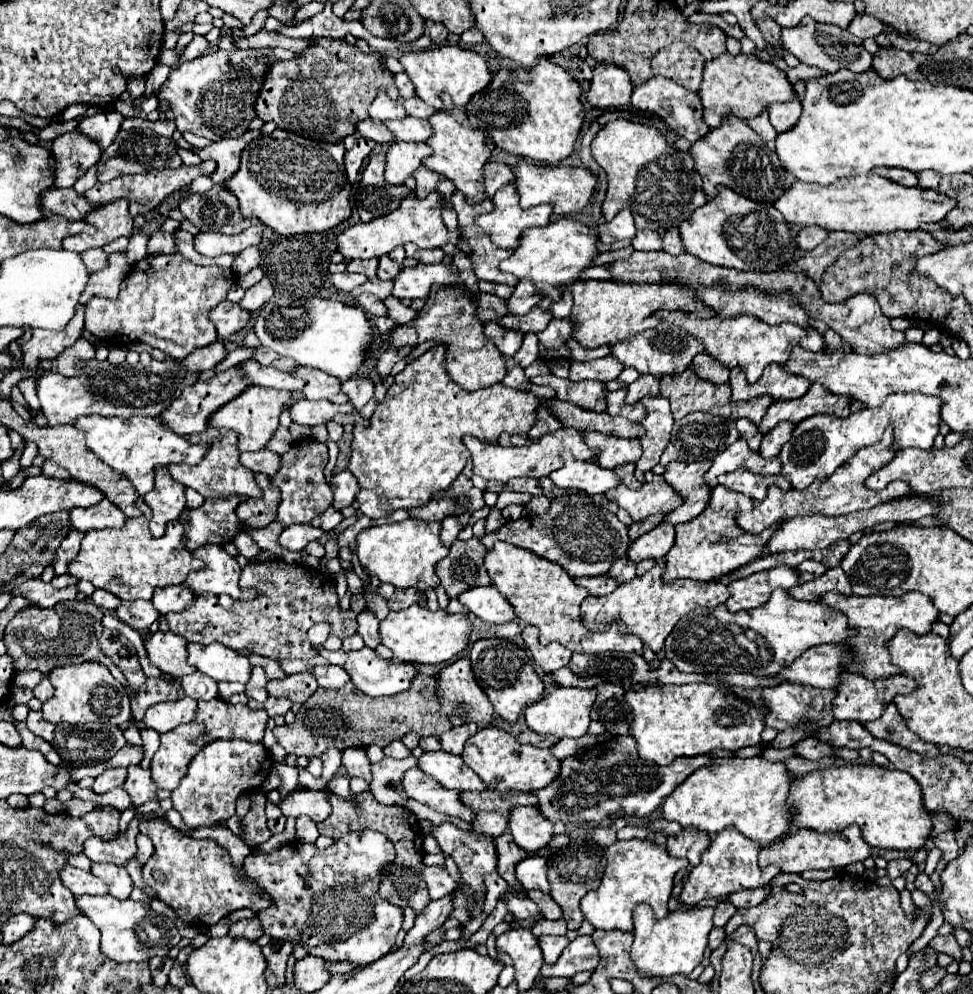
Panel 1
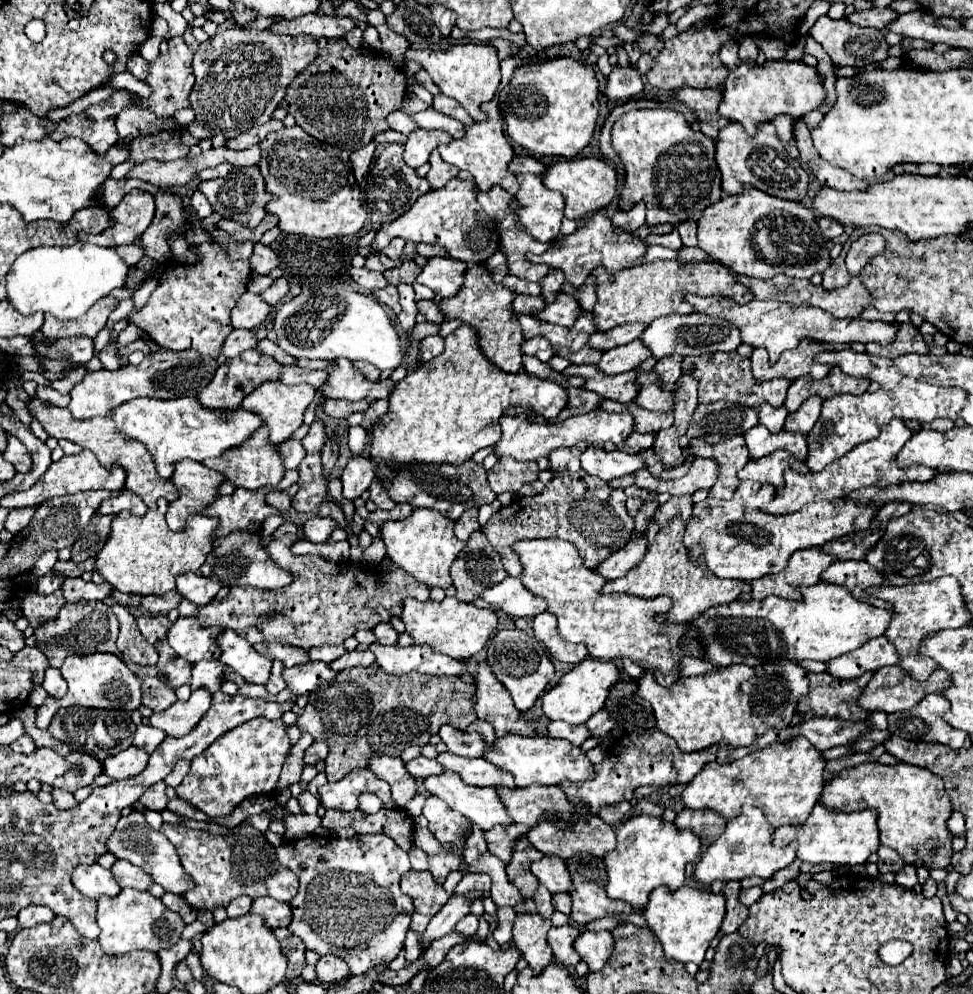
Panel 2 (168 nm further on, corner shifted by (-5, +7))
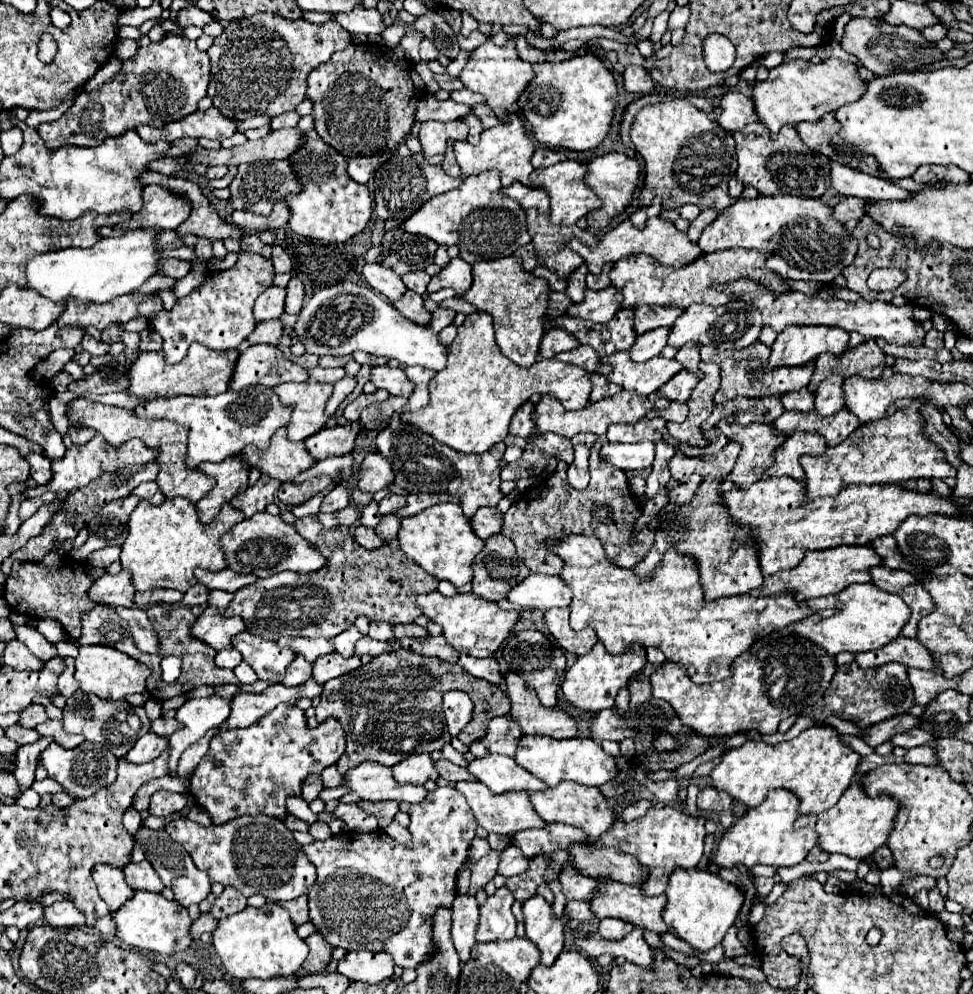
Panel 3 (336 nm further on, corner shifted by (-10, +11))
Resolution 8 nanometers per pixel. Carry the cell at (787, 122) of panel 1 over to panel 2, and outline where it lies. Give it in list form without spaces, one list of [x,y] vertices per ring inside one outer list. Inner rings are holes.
[[[795,118],[793,120],[793,136],[795,136],[795,142],[797,142],[797,148],[799,148],[799,160],[801,164],[805,164],[821,184],[825,186],[831,186],[835,190],[863,190],[867,188],[867,182],[865,180],[859,180],[851,174],[847,174],[845,170],[839,170],[835,166],[831,166],[829,162],[821,160],[819,154],[815,152],[813,148],[813,142],[811,142],[811,134],[809,134],[809,128],[805,124],[803,118]]]

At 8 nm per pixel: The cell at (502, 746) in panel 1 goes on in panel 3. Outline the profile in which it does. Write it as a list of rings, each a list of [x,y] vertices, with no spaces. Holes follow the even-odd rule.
[[[522,736],[516,752],[516,762],[548,786],[556,786],[562,780],[572,780],[584,786],[602,786],[616,778],[618,764],[616,758],[606,754],[598,742],[592,738],[570,738],[570,740],[554,740],[544,736]]]

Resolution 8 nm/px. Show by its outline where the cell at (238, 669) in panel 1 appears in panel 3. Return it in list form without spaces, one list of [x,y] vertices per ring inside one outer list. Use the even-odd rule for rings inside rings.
[[[240,632],[232,638],[232,646],[242,652],[244,660],[254,668],[258,680],[266,682],[282,682],[286,666],[296,658],[292,650],[284,650],[276,646],[276,642],[256,638],[250,632]]]

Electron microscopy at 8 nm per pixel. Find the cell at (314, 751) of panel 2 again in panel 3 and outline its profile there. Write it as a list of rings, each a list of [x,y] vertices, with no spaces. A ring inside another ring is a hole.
[[[284,704],[248,728],[224,730],[218,736],[224,740],[210,742],[208,754],[190,778],[190,794],[208,812],[212,824],[224,824],[242,814],[268,814],[284,820],[288,816],[286,798],[300,796],[304,780],[336,764],[346,750],[346,734],[336,718],[308,728],[304,712]]]

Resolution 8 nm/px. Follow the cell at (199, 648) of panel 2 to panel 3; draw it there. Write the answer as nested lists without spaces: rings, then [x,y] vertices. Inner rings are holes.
[[[208,606],[192,626],[192,636],[210,644],[214,650],[222,650],[222,648],[232,648],[232,638],[244,630],[246,626],[242,618],[236,616],[228,618],[220,614],[218,608]]]

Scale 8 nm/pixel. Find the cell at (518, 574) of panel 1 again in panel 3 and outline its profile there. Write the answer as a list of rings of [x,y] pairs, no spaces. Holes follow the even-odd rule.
[[[570,536],[548,544],[564,560],[560,576],[574,592],[570,604],[570,626],[574,630],[592,626],[610,654],[622,654],[632,644],[660,648],[666,660],[680,662],[696,684],[730,678],[732,662],[752,644],[810,614],[810,608],[802,606],[792,590],[768,598],[736,594],[704,602],[696,562],[676,554],[676,550],[666,550],[656,574],[644,582],[632,574],[632,568],[612,564],[596,536]]]

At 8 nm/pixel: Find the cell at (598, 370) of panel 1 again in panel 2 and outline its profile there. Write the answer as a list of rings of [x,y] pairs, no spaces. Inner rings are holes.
[[[633,340],[625,346],[617,346],[617,348],[603,352],[601,360],[597,362],[597,368],[603,370],[605,374],[621,374],[621,372],[629,372],[629,370],[637,368],[637,364],[643,362],[645,358],[649,358],[649,356],[651,354],[643,346],[643,342]]]

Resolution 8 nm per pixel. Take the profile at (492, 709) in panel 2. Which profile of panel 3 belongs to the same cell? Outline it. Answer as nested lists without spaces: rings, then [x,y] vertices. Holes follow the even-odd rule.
[[[510,671],[506,676],[508,696],[512,700],[510,716],[522,726],[524,734],[550,736],[556,740],[578,736],[576,720],[560,708],[544,708],[536,698],[536,692],[530,690],[516,672]]]

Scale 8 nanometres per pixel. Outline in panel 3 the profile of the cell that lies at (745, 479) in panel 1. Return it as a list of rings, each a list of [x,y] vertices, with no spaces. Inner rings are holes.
[[[792,434],[780,448],[774,452],[774,466],[768,468],[768,476],[792,476],[796,480],[804,480],[804,470],[800,466],[802,454],[820,456],[826,450],[824,438],[820,434]]]

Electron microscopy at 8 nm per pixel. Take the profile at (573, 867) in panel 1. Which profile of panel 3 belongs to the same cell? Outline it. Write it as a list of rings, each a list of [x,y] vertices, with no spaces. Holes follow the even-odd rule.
[[[600,882],[598,896],[590,902],[598,920],[602,918],[620,918],[644,930],[656,934],[672,932],[664,922],[660,910],[664,910],[664,894],[646,896],[640,894],[640,888],[632,888],[620,882]]]

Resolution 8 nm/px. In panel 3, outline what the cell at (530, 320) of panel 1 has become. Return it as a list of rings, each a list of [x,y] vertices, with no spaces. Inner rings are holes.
[[[608,286],[604,290],[586,290],[582,304],[572,304],[568,314],[586,322],[608,322],[620,310],[620,290]]]

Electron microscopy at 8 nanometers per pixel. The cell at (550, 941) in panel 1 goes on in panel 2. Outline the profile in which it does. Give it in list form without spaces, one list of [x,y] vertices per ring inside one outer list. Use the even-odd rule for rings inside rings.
[[[565,924],[561,928],[549,930],[549,944],[553,948],[553,956],[557,964],[565,968],[573,968],[579,962],[579,956],[573,950],[573,940],[577,936],[579,936],[579,928],[573,924]]]

